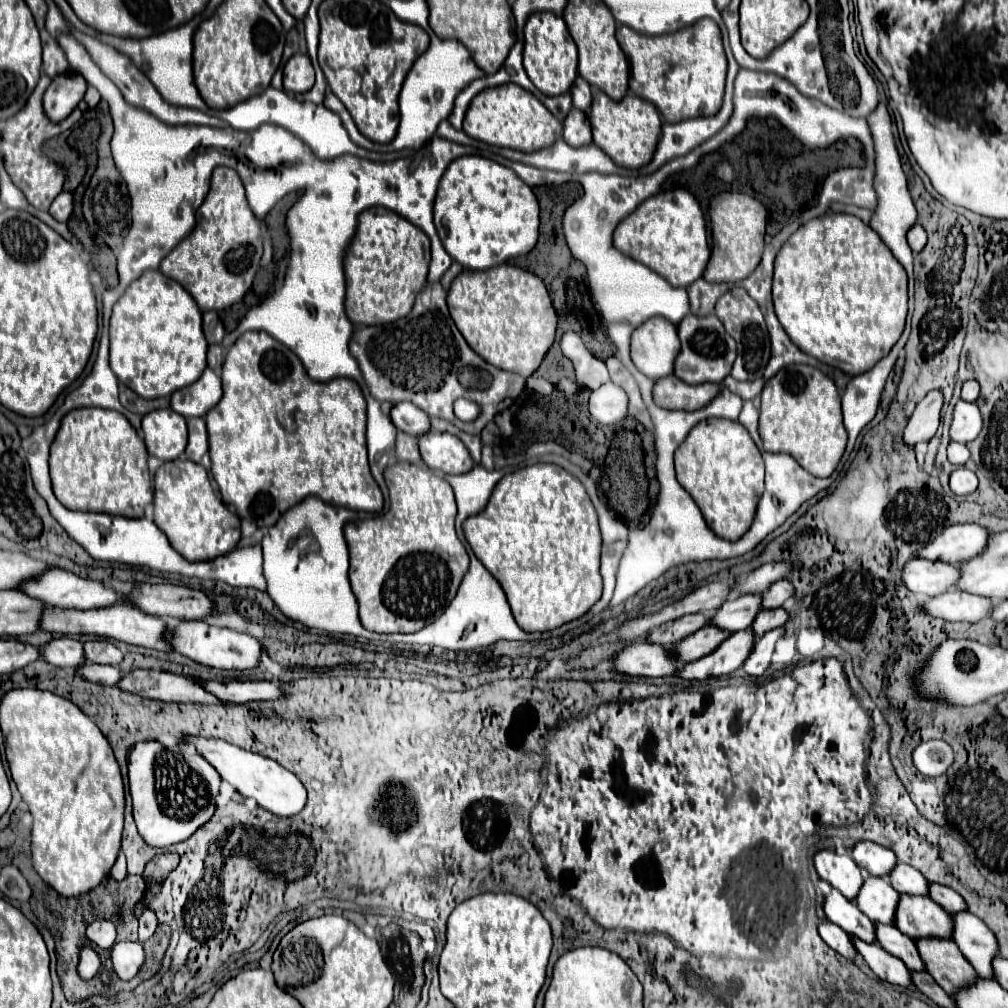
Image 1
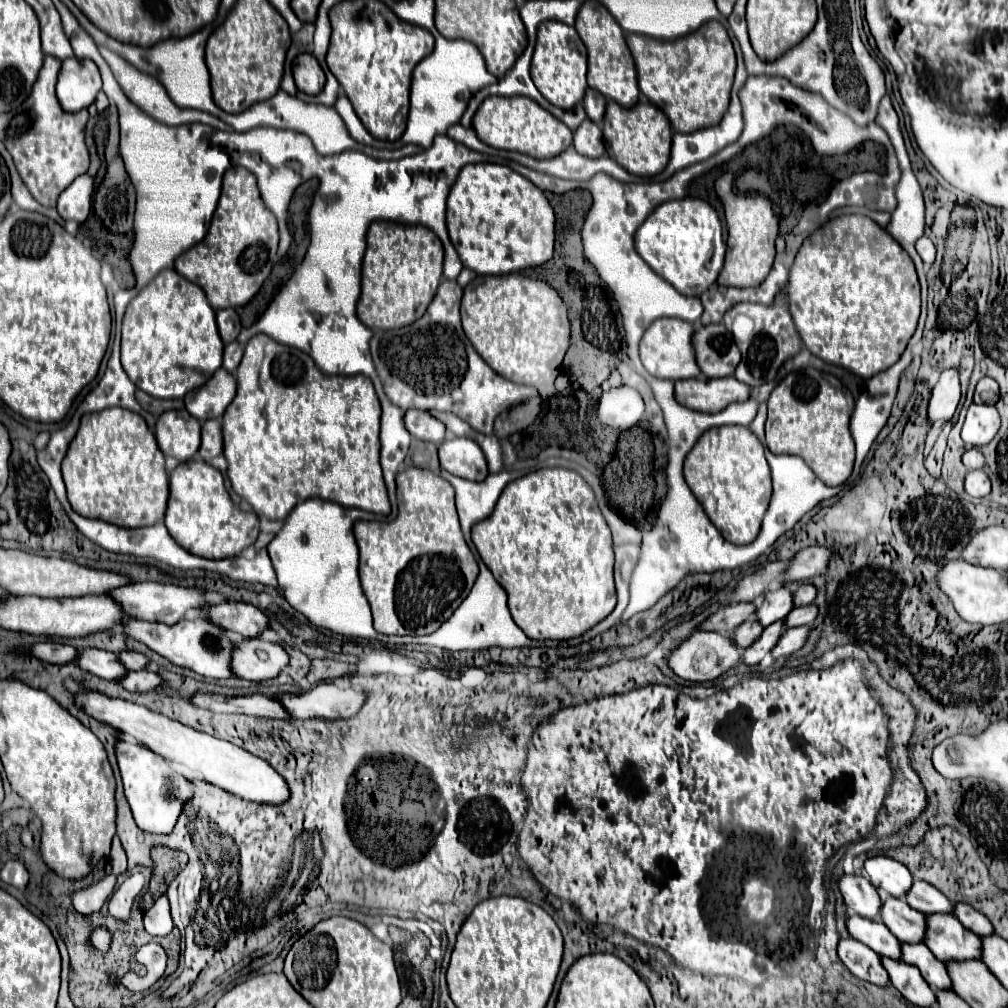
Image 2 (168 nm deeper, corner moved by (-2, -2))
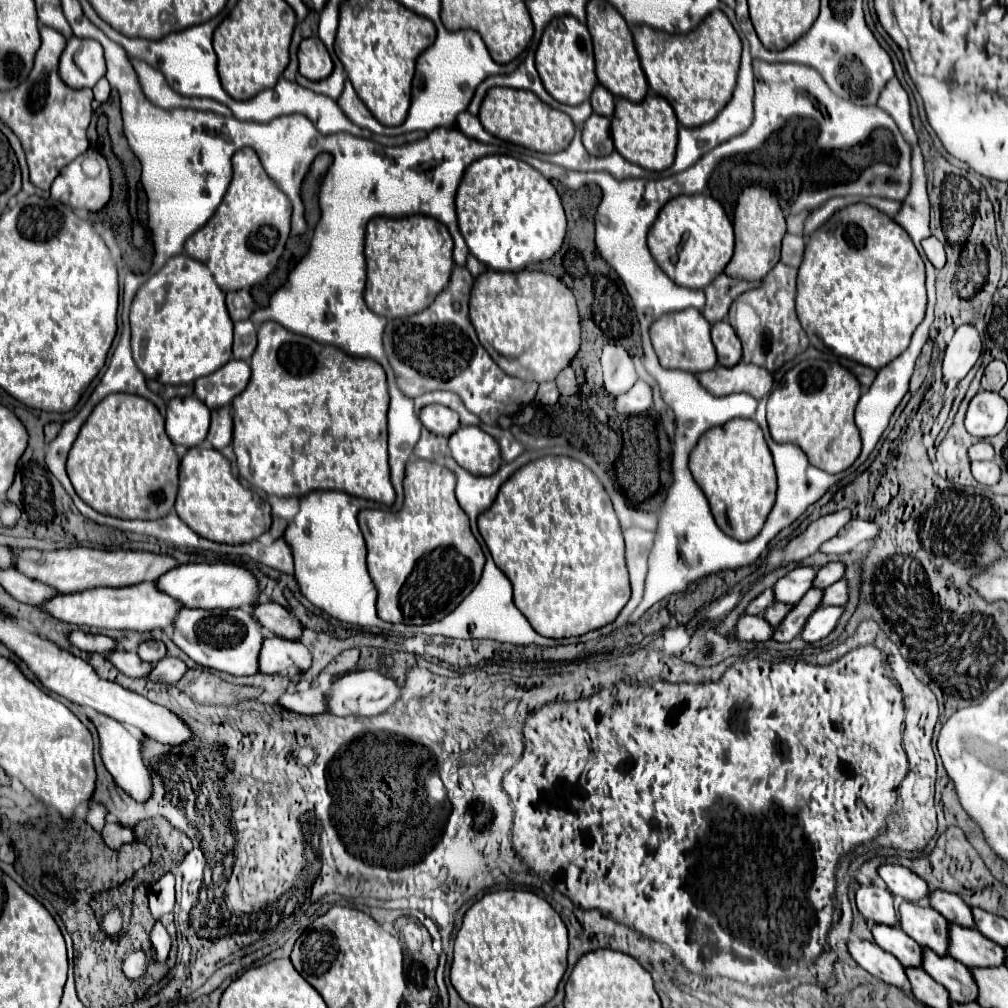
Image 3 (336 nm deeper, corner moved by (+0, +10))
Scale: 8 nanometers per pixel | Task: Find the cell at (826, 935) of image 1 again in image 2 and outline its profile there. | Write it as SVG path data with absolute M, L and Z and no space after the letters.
M854 938L840 940L838 956L854 976L882 988L890 986L888 972L886 968L882 968L882 958L874 950L864 946L860 940L854 940Z

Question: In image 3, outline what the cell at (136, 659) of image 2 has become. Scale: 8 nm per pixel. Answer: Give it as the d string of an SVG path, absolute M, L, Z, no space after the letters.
M146 640L146 642L142 642L140 646L138 646L138 656L140 656L140 660L144 660L144 662L156 662L156 660L160 660L162 656L166 654L166 646L162 644L162 642L158 642L158 640Z

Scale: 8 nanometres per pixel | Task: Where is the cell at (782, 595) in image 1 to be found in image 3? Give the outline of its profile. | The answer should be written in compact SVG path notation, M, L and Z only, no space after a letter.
M830 562L830 564L822 566L822 568L816 572L816 578L814 578L812 586L814 586L814 588L826 588L828 584L838 582L838 580L842 578L842 574L844 574L844 564L840 564L840 562Z

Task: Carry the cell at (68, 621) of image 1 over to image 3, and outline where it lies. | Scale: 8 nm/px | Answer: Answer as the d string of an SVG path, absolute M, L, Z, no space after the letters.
M248 608L230 610L182 610L174 618L170 640L196 664L234 676L256 674L256 656L260 652L264 632L252 618Z

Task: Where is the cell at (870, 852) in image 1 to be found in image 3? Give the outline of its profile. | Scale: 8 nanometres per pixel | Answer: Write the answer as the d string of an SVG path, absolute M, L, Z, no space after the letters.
M882 864L878 868L878 876L886 882L888 890L902 900L920 902L928 894L926 882L902 864Z

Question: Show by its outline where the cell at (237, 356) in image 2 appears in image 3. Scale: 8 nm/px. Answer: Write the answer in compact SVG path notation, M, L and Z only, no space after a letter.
M250 320L234 324L234 344L232 356L238 360L250 360L256 348L256 326Z

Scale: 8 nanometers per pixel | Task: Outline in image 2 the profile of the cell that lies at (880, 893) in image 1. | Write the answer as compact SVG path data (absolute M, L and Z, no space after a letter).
M886 898L880 910L880 920L888 926L888 930L900 940L908 944L920 944L926 936L926 916L922 912L914 912L900 898Z

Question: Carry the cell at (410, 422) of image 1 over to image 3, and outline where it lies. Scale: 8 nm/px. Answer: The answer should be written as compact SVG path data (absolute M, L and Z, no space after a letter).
M440 404L424 406L420 410L418 418L424 424L424 428L428 428L430 432L440 434L440 436L450 436L460 426L458 414L446 406L440 406Z

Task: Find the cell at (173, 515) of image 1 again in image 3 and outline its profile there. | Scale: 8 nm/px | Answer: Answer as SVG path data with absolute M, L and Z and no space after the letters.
M204 446L190 448L180 460L178 478L176 514L198 536L220 544L244 544L256 540L270 528L270 504L254 496L252 490L240 486L230 472L230 462L218 450Z

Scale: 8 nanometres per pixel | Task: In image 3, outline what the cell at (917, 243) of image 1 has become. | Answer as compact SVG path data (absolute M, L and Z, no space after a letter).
M930 236L930 238L924 238L924 240L922 240L922 248L924 248L924 254L928 256L928 260L934 264L934 268L940 270L940 268L944 266L944 262L946 262L944 244L942 244L938 238Z

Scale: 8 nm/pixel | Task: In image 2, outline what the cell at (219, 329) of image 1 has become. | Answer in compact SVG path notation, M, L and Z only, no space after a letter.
M224 309L216 313L216 323L222 340L228 344L238 336L242 326L240 326L240 318L235 310Z

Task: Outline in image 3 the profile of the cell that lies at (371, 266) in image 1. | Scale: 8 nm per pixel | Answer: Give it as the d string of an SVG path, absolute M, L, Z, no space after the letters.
M422 214L398 220L386 216L372 218L366 228L366 306L386 318L406 318L428 308L436 294L448 284L454 266L452 246L454 242L448 228L434 218Z

